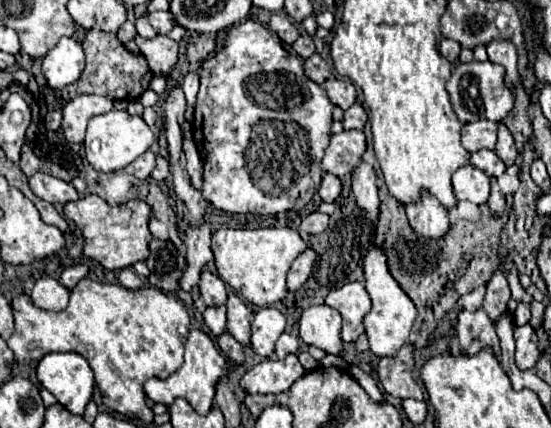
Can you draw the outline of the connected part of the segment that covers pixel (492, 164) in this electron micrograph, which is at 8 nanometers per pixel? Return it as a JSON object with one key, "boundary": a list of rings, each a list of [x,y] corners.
{"boundary":[[[478,150],[478,152],[474,152],[470,156],[470,164],[480,168],[482,172],[486,172],[488,176],[496,176],[496,178],[500,178],[504,174],[504,170],[506,170],[504,162],[496,156],[494,150]]]}

